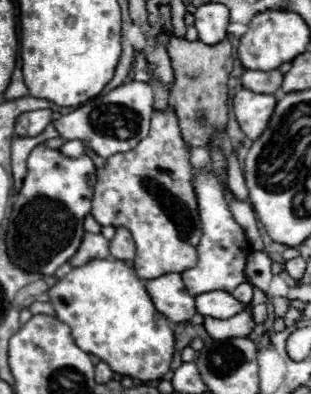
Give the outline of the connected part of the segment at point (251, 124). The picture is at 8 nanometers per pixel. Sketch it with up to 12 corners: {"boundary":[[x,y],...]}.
{"boundary":[[236,92],[236,120],[258,138],[274,112],[274,96]]}

